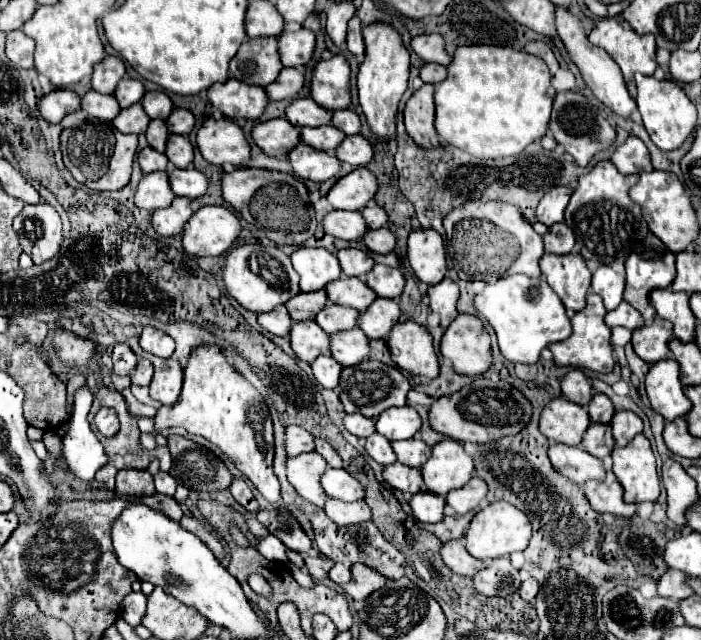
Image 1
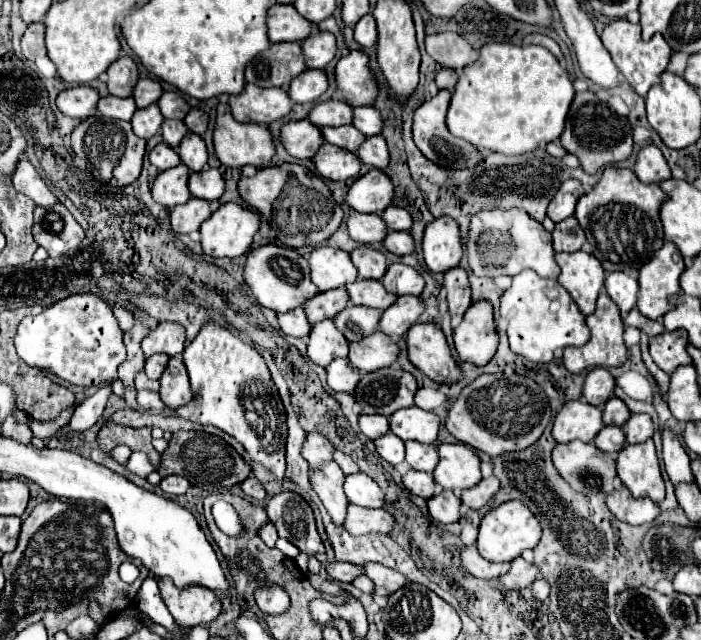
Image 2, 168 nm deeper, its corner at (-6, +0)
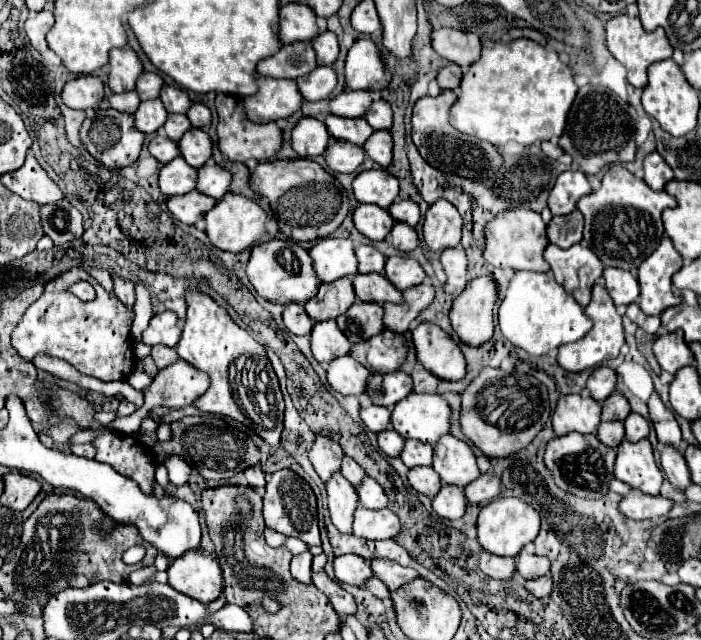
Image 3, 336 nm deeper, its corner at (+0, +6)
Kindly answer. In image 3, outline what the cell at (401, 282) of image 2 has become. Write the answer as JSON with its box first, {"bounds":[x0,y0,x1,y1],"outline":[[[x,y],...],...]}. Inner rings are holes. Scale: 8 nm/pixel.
{"bounds":[384,257,426,291],"outline":[[[390,257],[390,259],[386,259],[384,275],[400,291],[410,289],[410,287],[414,287],[426,279],[424,269],[412,257]]]}

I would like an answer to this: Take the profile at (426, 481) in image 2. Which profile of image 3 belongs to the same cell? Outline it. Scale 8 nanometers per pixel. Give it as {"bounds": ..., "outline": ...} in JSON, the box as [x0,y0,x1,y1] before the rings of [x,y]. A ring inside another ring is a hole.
{"bounds":[408,467,442,497],"outline":[[[414,467],[414,469],[410,469],[408,471],[408,481],[418,493],[428,495],[428,497],[434,497],[442,489],[440,477],[432,467]]]}

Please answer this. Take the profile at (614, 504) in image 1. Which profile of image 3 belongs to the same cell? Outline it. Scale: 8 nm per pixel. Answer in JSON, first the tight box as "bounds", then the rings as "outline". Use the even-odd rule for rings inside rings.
{"bounds":[620,489,674,519],"outline":[[[632,489],[620,501],[620,511],[630,519],[656,519],[662,515],[668,515],[672,507],[674,507],[674,501],[664,499],[660,495],[652,497],[638,489]]]}

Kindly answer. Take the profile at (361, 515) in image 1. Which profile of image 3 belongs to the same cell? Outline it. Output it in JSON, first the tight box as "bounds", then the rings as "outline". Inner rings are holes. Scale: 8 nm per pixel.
{"bounds":[354,507,400,539],"outline":[[[358,507],[356,515],[354,515],[354,535],[362,537],[362,539],[394,539],[400,533],[400,521],[398,517],[390,511],[390,509],[366,509],[366,507]]]}

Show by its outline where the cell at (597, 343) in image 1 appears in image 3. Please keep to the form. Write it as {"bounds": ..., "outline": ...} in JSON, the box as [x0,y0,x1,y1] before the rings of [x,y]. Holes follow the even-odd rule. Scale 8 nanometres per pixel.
{"bounds":[558,285,624,373],"outline":[[[594,285],[594,287],[592,287],[592,301],[588,303],[588,307],[586,307],[584,311],[586,311],[586,315],[594,321],[594,327],[592,327],[580,341],[570,343],[570,345],[562,345],[562,347],[560,347],[560,353],[558,353],[558,363],[560,363],[560,367],[566,369],[566,371],[574,371],[574,373],[580,373],[580,371],[590,369],[590,367],[598,367],[598,365],[602,365],[604,361],[618,357],[620,347],[624,345],[622,317],[618,315],[618,311],[616,311],[616,307],[614,307],[614,301],[610,299],[606,287],[602,287],[602,285]]]}

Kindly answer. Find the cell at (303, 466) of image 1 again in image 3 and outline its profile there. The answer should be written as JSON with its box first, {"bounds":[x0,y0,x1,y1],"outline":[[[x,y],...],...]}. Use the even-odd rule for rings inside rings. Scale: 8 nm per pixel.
{"bounds":[328,473,358,533],"outline":[[[336,473],[328,483],[328,509],[334,527],[340,533],[352,533],[354,511],[358,509],[358,493],[356,489],[344,479],[342,473]]]}

